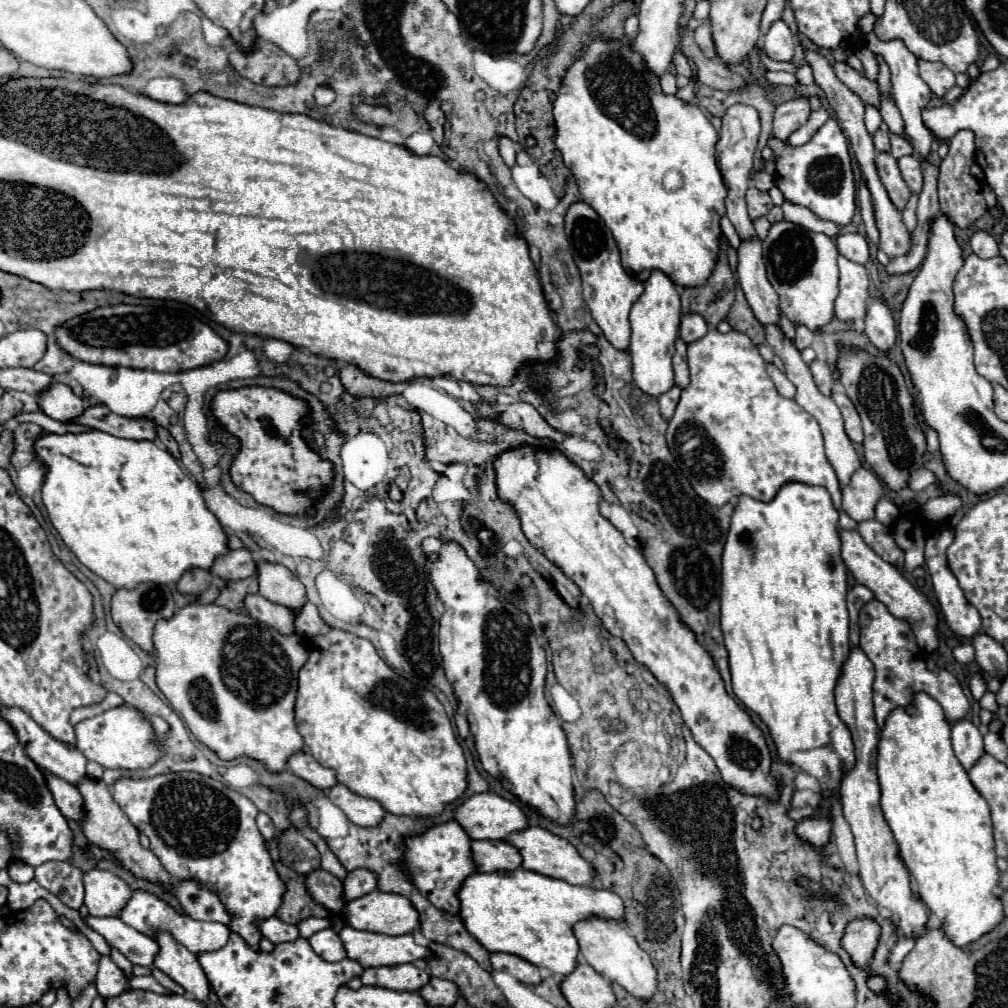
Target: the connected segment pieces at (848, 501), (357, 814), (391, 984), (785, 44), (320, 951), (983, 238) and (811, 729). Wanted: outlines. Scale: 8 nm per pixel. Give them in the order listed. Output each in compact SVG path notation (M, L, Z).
M861 467L851 477L851 483L843 489L841 507L851 519L861 523L875 517L875 505L881 497L883 497L883 483L871 469Z
M335 785L327 791L327 797L347 815L347 819L359 827L375 827L385 817L385 809L367 797L349 791L345 785Z
M411 963L395 965L395 967L377 967L365 969L361 975L363 985L371 987L385 987L393 991L419 991L429 983L431 975L425 969L419 969Z
M775 21L769 33L763 37L763 51L773 61L791 61L795 53L795 41L785 21Z
M333 927L315 933L307 941L313 947L313 951L325 961L341 961L347 957L345 947L341 947L341 939L337 939L337 933L333 931Z
M977 231L971 237L971 249L981 259L991 259L991 257L997 257L999 255L997 241L989 233L983 233L983 231Z
M787 483L769 503L751 497L739 497L731 529L723 551L721 569L721 631L729 653L729 669L735 697L769 727L777 757L783 763L797 765L813 775L829 795L813 815L795 825L795 835L823 855L831 839L831 805L839 801L835 793L845 773L855 765L853 741L847 725L839 719L835 707L835 685L843 663L849 657L849 613L847 613L847 567L841 559L841 541L837 531L839 513L823 487Z

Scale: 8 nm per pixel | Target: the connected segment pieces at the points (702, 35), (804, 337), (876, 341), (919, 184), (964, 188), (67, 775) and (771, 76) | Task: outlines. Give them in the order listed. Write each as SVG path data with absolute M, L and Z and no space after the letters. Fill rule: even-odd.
M701 25L695 29L695 41L699 43L701 51L705 57L709 59L717 59L717 53L715 53L715 45L713 45L713 39L711 39L711 27L709 25Z
M797 325L795 329L797 329L795 345L797 345L797 349L799 349L799 351L803 351L805 347L809 347L809 345L811 345L811 341L813 341L813 331L809 331L809 329L807 329L807 327L803 327L803 325Z
M873 299L869 303L867 317L865 317L865 335L881 353L889 351L895 345L897 341L895 321L883 299Z
M913 155L901 157L899 159L899 169L901 169L901 175L903 175L905 183L909 185L909 189L919 195L921 189L923 189L923 173L921 173L919 161Z
M959 131L949 144L948 154L941 161L941 187L939 187L939 205L941 213L961 229L971 227L979 217L985 215L987 205L981 195L981 187L977 179L971 175L971 165L973 165L973 155L975 155L975 135L971 131ZM953 153L953 157L951 154Z
M1 707L1 717L13 725L13 729L15 729L15 733L17 733L21 745L25 747L27 755L29 755L43 771L53 773L53 775L61 777L63 781L67 781L67 783L71 783L71 785L77 785L81 779L87 777L87 773L85 773L85 763L87 763L87 759L85 759L77 749L71 749L71 747L67 747L67 745L55 741L51 735L47 735L27 713L23 713L21 709L13 709L13 707L11 707L11 709L9 709L9 707Z
M767 71L765 73L767 81L771 85L797 85L797 77L791 73L775 73L775 71Z

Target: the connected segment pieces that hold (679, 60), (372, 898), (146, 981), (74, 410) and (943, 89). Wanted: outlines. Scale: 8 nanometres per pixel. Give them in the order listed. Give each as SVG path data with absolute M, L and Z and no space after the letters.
M675 53L673 55L673 65L675 65L675 69L677 69L677 73L679 75L685 75L685 77L691 77L691 67L689 67L689 63L687 63L687 59L685 59L685 55L683 53Z
M373 891L365 897L353 899L339 913L347 925L385 935L407 935L419 931L419 915L413 903L403 895Z
M147 975L147 977L133 977L129 981L131 989L141 989L141 991L151 991L151 993L157 993L157 995L169 995L169 991L155 981L153 975Z
M53 383L47 391L39 395L39 405L43 413L47 413L51 419L69 423L69 419L77 419L81 411L85 411L83 397L77 397L67 385Z
M919 61L919 73L937 97L943 97L951 87L955 87L955 73L949 71L943 63Z

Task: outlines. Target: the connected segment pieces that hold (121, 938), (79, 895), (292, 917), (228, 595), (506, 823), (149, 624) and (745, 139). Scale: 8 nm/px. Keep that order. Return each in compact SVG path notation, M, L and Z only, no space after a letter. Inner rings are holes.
M83 917L85 925L105 937L105 941L119 949L133 965L151 965L157 955L157 943L137 929L121 923L119 917Z
M47 861L35 867L35 881L55 893L71 909L79 909L83 905L85 887L81 879L83 871L65 861Z
M275 863L277 871L279 871L279 877L285 881L287 885L287 893L283 897L283 905L281 909L277 911L277 917L285 923L299 923L307 917L329 917L331 911L321 907L311 895L309 891L305 893L305 875L285 867L283 863ZM291 871L291 875L289 875Z
M247 577L241 581L227 581L219 589L219 597L215 599L215 603L221 603L221 607L229 607L231 611L241 611L243 615L247 615L243 607L245 595L257 593L257 591L259 591L259 583L255 577Z
M495 793L473 795L457 807L455 819L471 839L503 841L513 831L523 831L527 827L523 809Z
M141 583L137 589L131 589L131 591L119 589L113 595L113 603L111 603L111 615L113 615L115 625L147 653L155 651L155 647L153 647L155 623L159 619L171 619L175 611L177 611L177 607L171 597L171 589L167 585L155 585L155 583Z
M733 105L723 115L723 129L719 133L719 143L717 143L717 165L719 165L719 171L723 175L725 185L729 189L729 195L725 199L727 217L733 223L735 231L741 239L753 239L755 237L753 221L747 215L745 191L749 187L749 175L751 175L751 167L753 167L753 155L755 155L755 149L757 149L759 133L761 133L761 125L759 125L759 115L757 115L755 107Z

